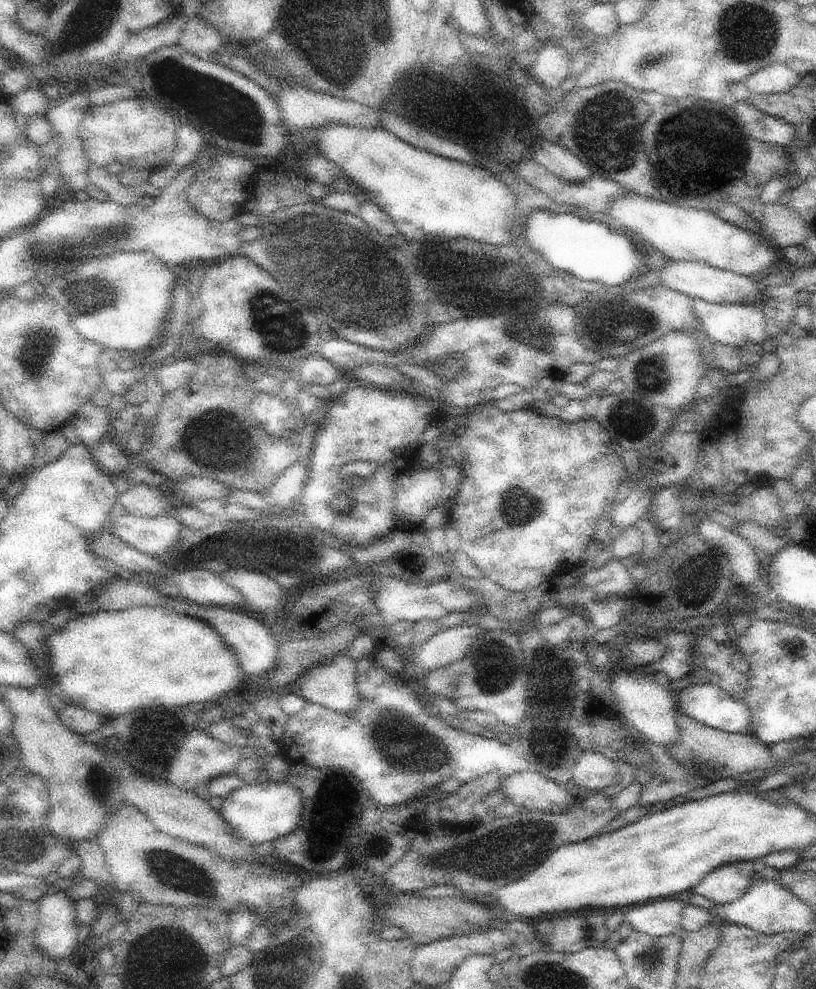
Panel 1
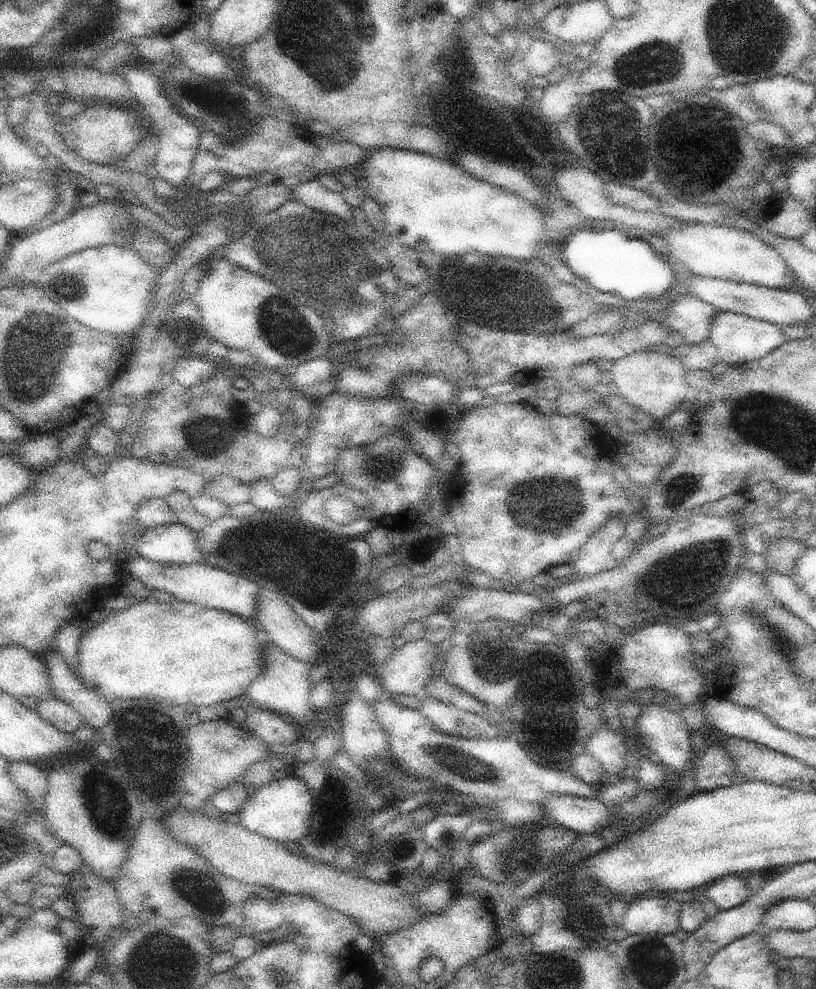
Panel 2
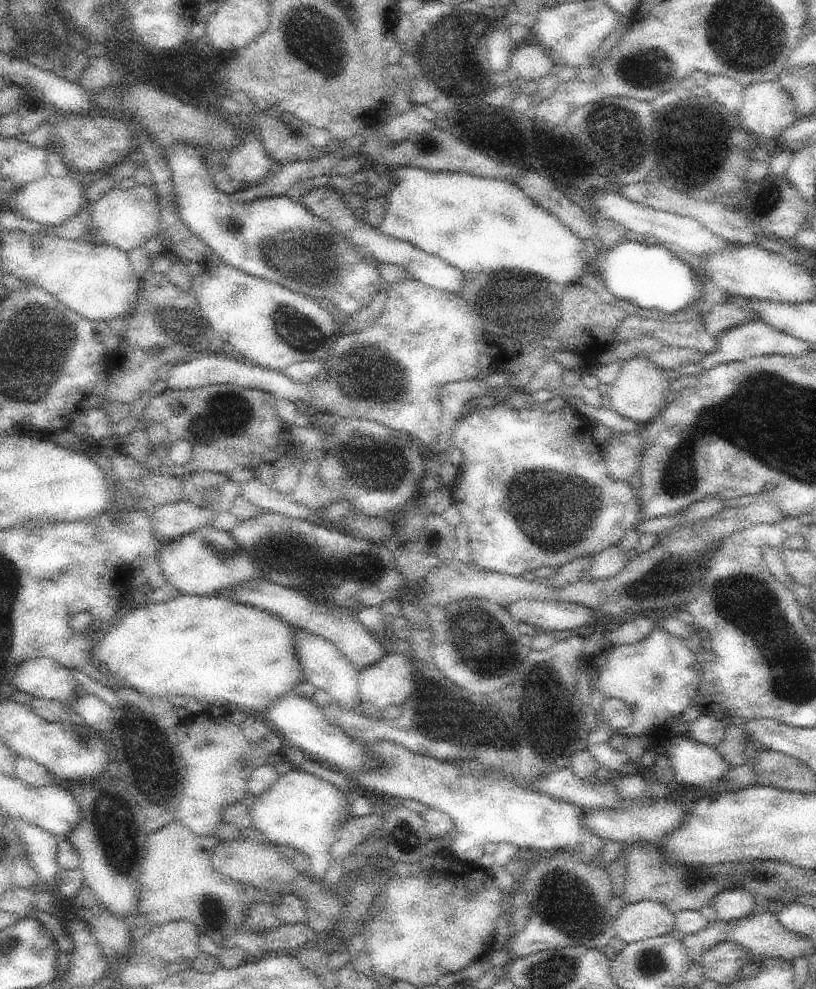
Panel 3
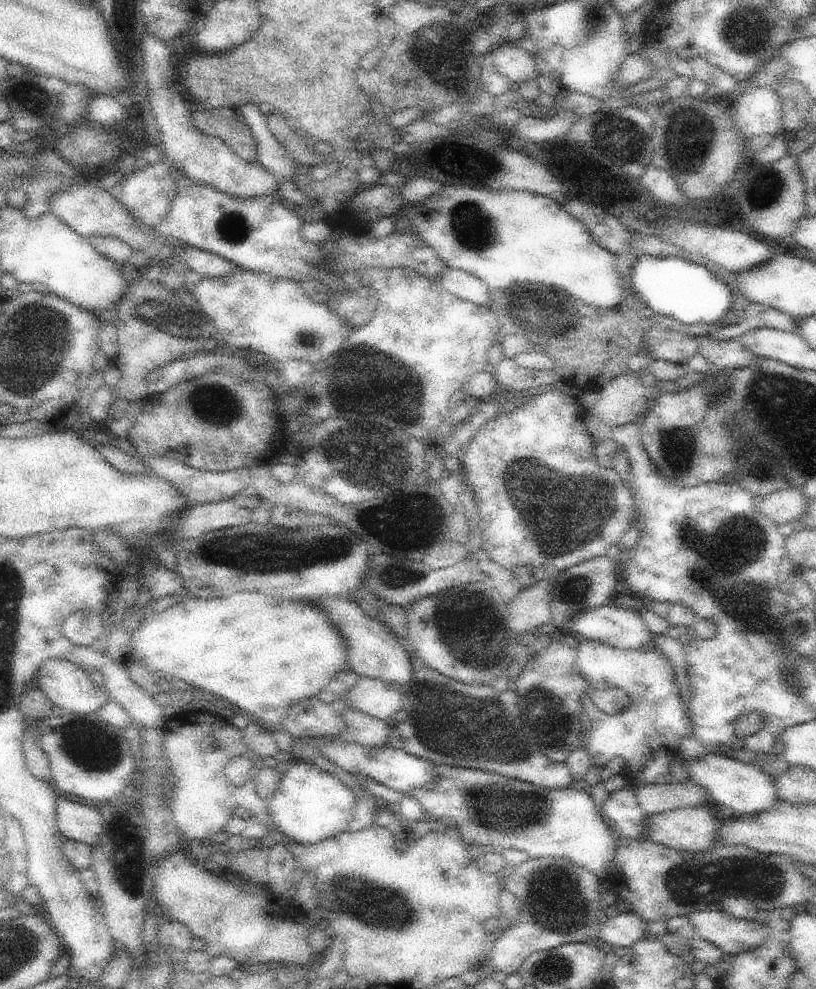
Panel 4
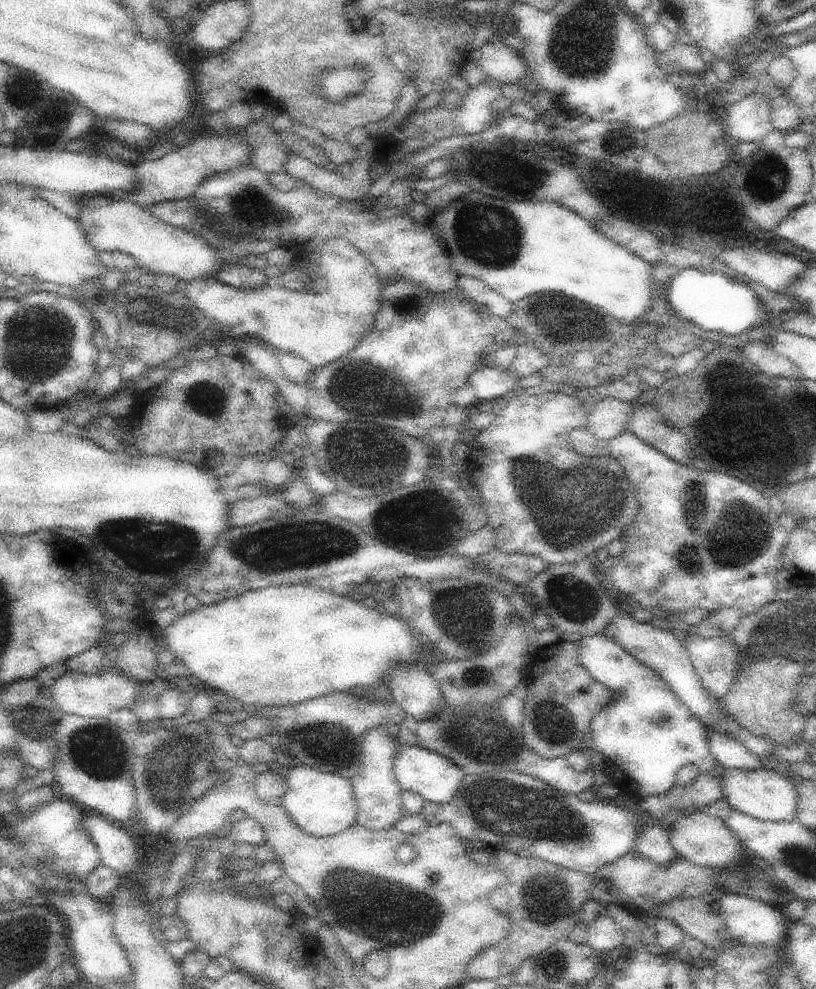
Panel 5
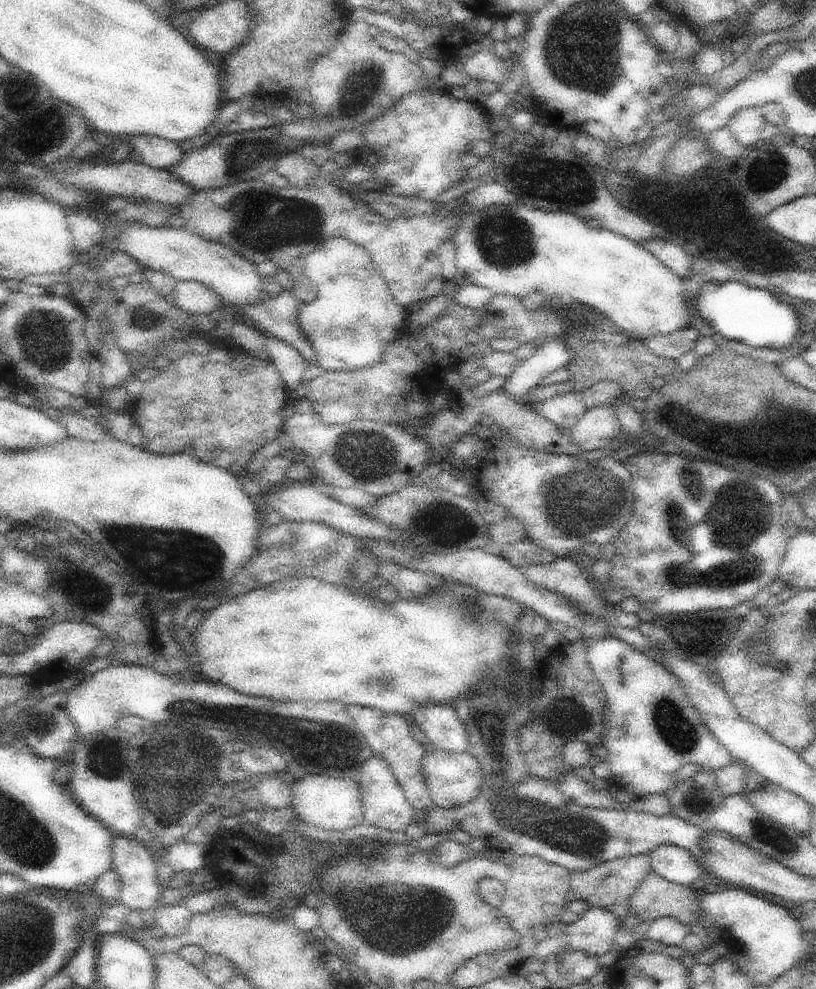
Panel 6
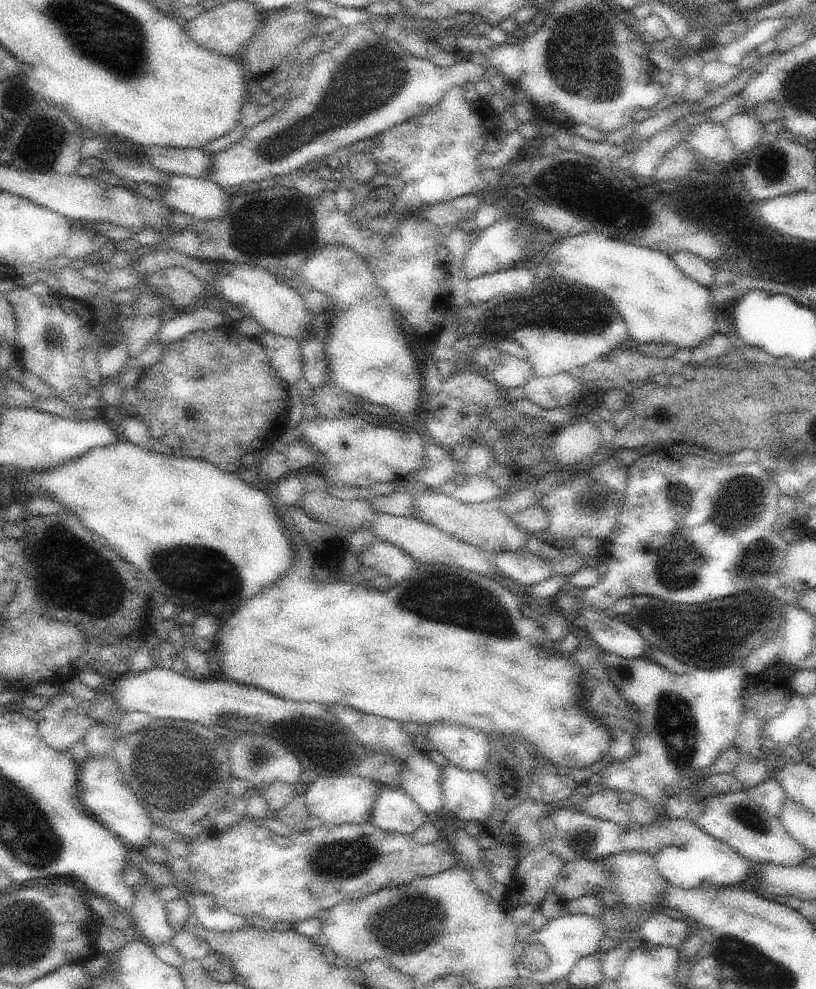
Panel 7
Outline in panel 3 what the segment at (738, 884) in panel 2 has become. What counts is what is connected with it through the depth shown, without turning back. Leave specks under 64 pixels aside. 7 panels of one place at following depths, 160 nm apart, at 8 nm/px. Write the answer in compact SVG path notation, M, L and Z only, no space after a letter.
M729 888L715 896L717 918L732 921L746 917L755 910L755 896L745 888Z

